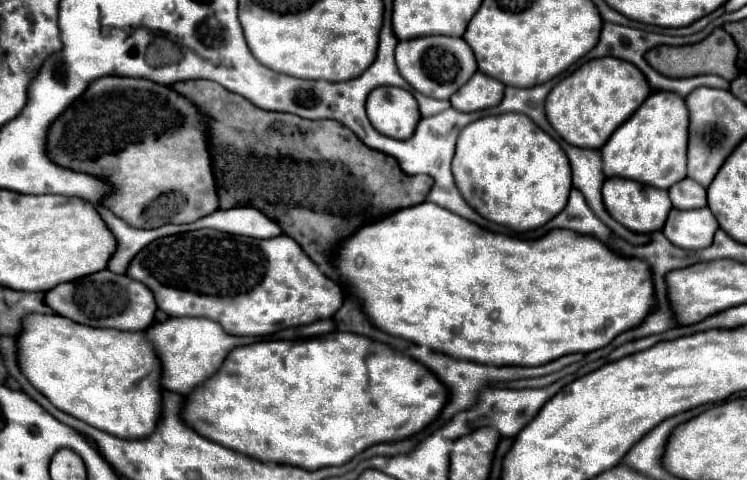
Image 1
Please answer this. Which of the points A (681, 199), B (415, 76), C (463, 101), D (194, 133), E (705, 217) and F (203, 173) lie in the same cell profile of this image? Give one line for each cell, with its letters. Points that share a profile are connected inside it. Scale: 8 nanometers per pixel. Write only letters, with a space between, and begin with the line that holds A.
A
B
C
D F
E

